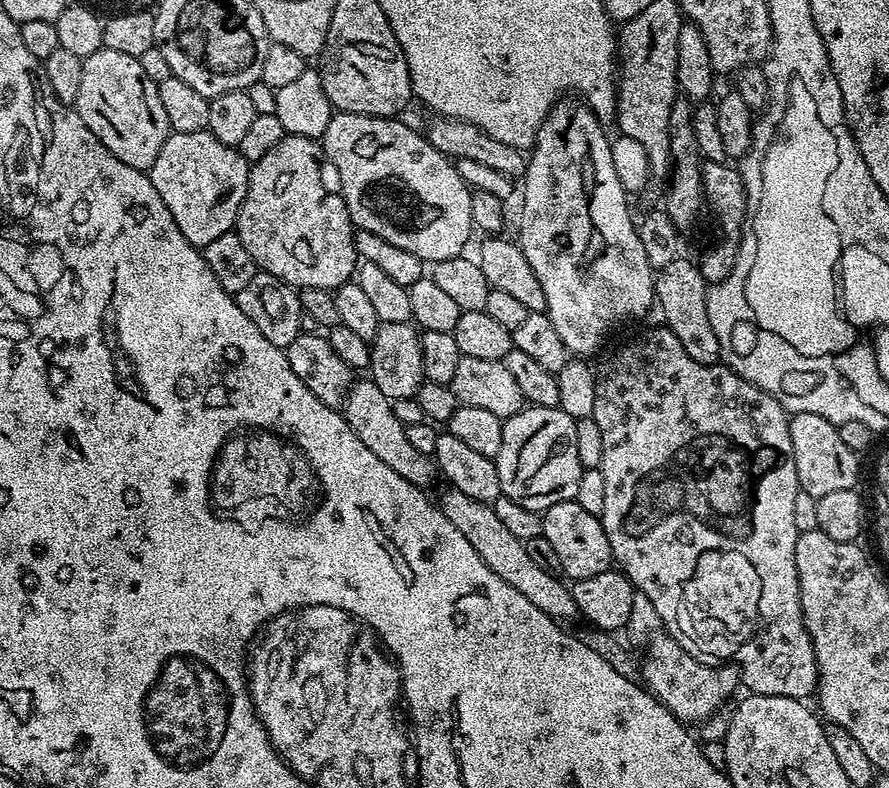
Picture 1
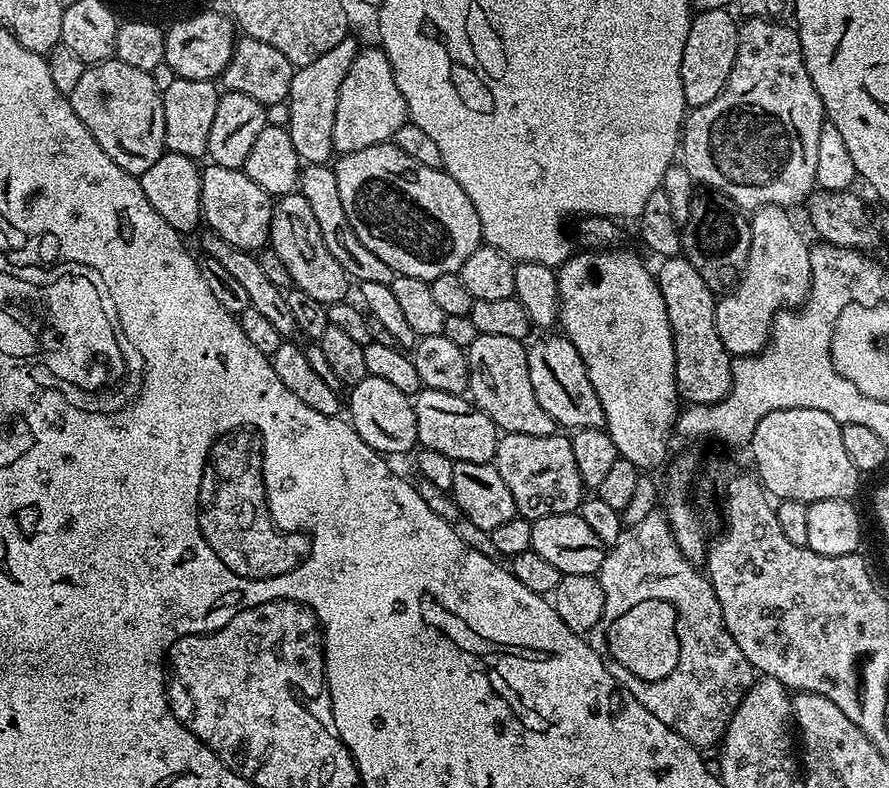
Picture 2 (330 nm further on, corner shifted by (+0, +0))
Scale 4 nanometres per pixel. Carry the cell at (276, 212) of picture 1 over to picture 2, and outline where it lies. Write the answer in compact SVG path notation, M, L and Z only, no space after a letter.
M213 163L207 167L200 173L200 215L203 223L218 233L221 240L230 242L230 246L241 248L243 252L255 253L263 249L268 236L268 224L272 220L273 197L268 196L262 186L250 182L250 178L241 169L223 168Z

